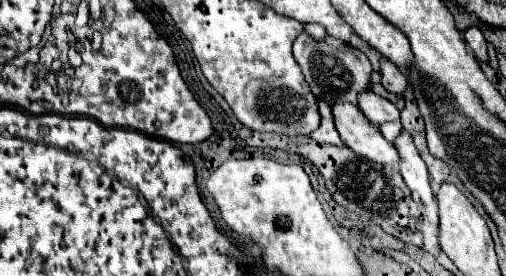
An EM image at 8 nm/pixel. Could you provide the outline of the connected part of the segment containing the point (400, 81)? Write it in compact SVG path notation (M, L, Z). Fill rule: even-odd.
M380 59L380 73L382 73L382 85L386 91L394 93L394 95L404 95L406 87L408 87L408 81L406 81L406 75L394 65L390 63L388 59Z

